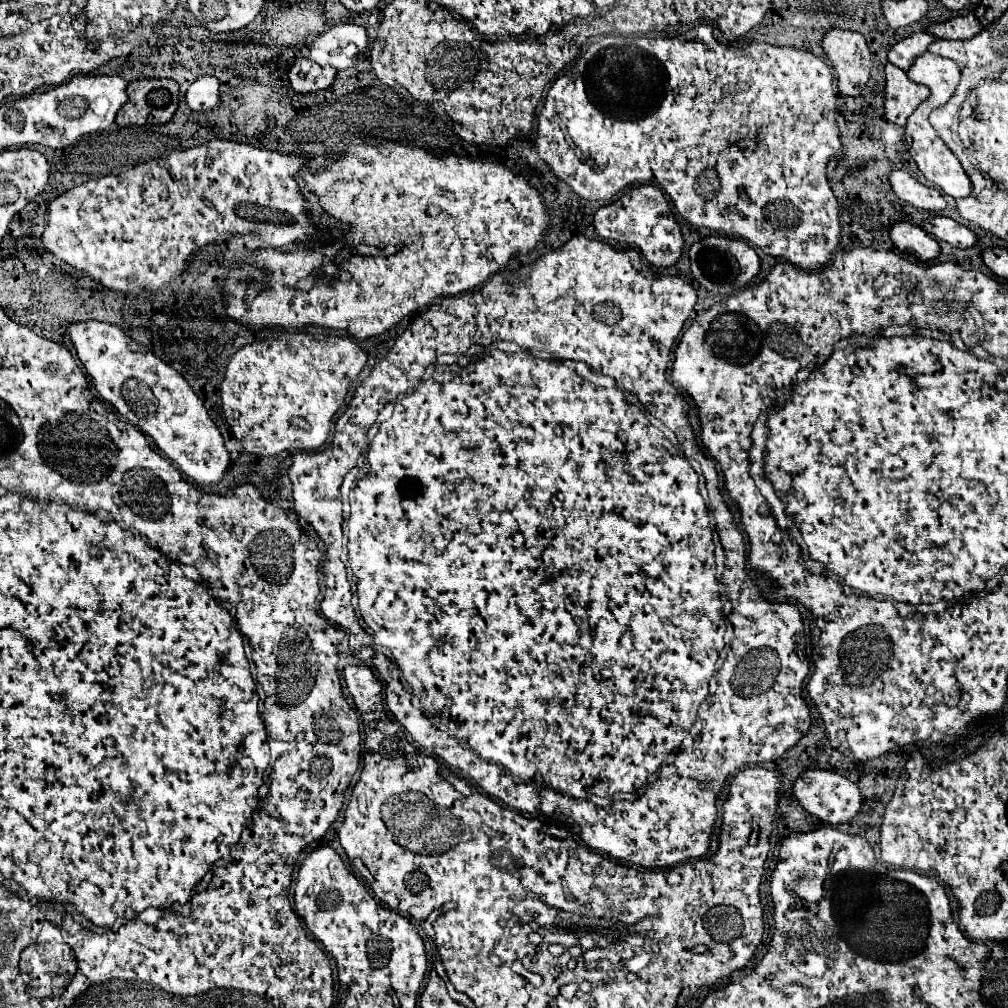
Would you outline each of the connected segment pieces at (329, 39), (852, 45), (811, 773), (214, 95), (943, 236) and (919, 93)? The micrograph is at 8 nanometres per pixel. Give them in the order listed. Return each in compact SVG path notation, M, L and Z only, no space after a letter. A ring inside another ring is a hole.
M339 24L319 34L309 46L309 58L321 66L331 64L337 70L351 67L367 46L367 32L357 24Z
M827 30L821 48L833 64L839 94L861 96L871 70L871 52L865 38L857 32Z
M807 770L807 772L803 772L793 782L791 792L799 800L799 804L803 806L805 812L809 812L809 814L817 816L819 820L833 824L833 826L849 822L859 812L861 800L863 800L859 788L851 780L847 780L835 772L829 772L829 770Z
M215 76L197 78L185 94L185 102L195 112L207 112L219 104L219 80Z
M931 216L921 222L921 228L927 234L931 234L943 242L949 242L951 246L957 246L957 248L971 248L977 242L977 236L967 226L963 226L951 218L945 218L945 216Z
M891 62L885 64L885 120L905 126L909 114L929 96L929 90L921 84L915 84L907 78L901 68L895 68Z

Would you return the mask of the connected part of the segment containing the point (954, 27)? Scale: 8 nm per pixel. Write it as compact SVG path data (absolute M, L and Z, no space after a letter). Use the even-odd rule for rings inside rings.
M967 14L967 16L957 16L951 18L947 22L939 22L939 24L929 24L925 32L937 36L937 38L945 38L945 40L967 40L973 38L975 34L979 34L983 30L981 20L975 14Z

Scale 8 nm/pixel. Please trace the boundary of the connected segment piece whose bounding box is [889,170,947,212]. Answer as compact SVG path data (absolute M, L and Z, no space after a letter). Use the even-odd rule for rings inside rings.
M893 170L889 174L889 184L893 188L893 192L909 202L911 206L919 208L919 210L927 210L927 212L939 212L943 210L947 204L945 204L945 198L939 190L935 188L929 188L921 182L917 182L913 176L909 176L907 172L903 170Z

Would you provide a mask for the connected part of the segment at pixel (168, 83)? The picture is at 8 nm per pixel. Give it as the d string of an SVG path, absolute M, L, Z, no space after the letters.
M137 80L127 84L127 104L117 114L119 126L133 126L133 122L141 124L165 124L173 118L179 104L179 86L175 80Z

